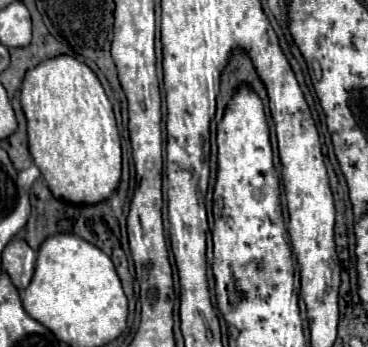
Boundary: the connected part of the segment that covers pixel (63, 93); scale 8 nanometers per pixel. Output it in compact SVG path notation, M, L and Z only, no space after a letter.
M71 56L49 58L25 74L21 106L27 116L29 152L53 196L73 204L97 204L107 200L115 192L121 178L121 142L113 106L93 70Z

